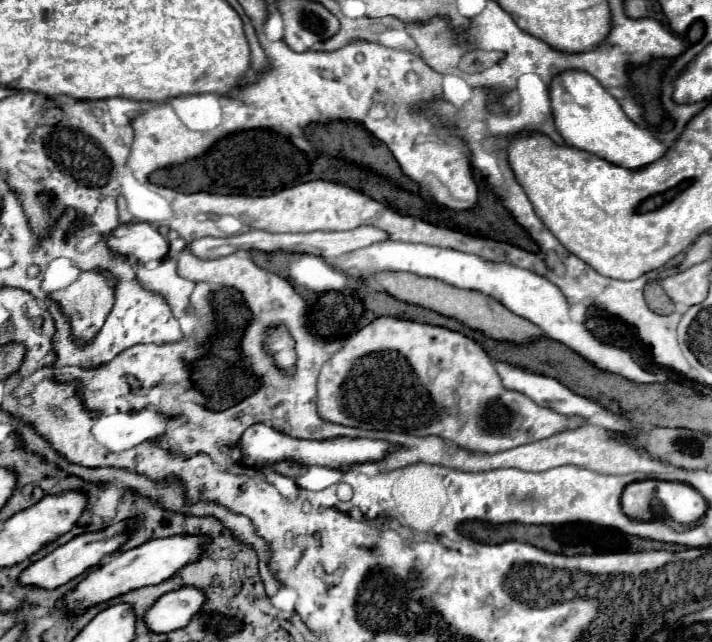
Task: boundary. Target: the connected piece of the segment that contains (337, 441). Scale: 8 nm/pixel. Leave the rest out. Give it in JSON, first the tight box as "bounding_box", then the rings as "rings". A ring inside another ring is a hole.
{"bounding_box":[238,424,394,468],"rings":[[[252,424],[248,430],[244,430],[240,442],[238,442],[242,454],[250,460],[262,460],[262,462],[280,462],[280,460],[294,460],[298,464],[318,464],[326,468],[340,468],[340,466],[356,466],[364,462],[376,462],[384,458],[386,452],[394,450],[390,442],[384,440],[368,440],[368,438],[332,438],[332,440],[296,440],[288,434],[282,434],[266,424]]]}

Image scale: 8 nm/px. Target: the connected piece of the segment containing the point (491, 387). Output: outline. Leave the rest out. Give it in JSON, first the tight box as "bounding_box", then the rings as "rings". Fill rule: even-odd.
{"bounding_box":[318,316,584,454],"rings":[[[392,316],[376,318],[372,324],[358,330],[346,346],[322,366],[318,376],[318,414],[328,422],[364,430],[440,436],[474,454],[498,454],[584,424],[580,418],[566,418],[554,410],[536,406],[536,402],[520,392],[504,390],[490,356],[464,334]]]}

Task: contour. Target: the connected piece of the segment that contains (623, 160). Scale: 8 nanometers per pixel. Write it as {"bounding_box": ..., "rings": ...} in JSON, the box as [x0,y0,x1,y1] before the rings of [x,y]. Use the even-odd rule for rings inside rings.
{"bounding_box":[550,70,668,170],"rings":[[[572,70],[558,74],[550,86],[550,102],[552,102],[554,124],[562,134],[564,142],[578,150],[596,154],[598,158],[610,164],[628,170],[640,170],[668,152],[666,144],[662,144],[650,130],[634,124],[624,114],[618,100],[610,96],[608,90],[600,86],[600,82],[596,82],[596,78],[592,78],[586,72]]]}

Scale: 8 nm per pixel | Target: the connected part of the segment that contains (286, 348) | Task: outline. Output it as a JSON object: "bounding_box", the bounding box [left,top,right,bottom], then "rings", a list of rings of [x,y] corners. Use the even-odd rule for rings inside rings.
{"bounding_box":[266,326,296,374],"rings":[[[276,326],[266,332],[266,348],[274,352],[276,366],[284,368],[288,374],[294,372],[294,362],[296,362],[294,342],[284,326]]]}

